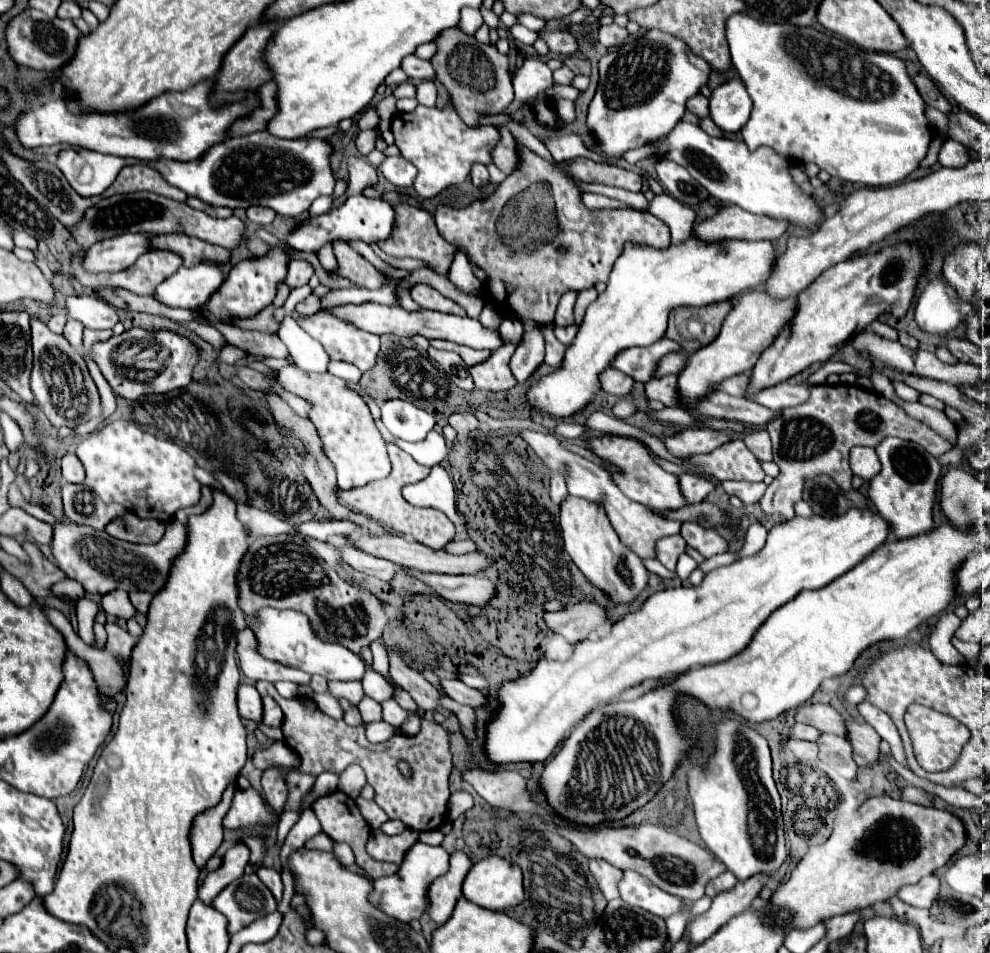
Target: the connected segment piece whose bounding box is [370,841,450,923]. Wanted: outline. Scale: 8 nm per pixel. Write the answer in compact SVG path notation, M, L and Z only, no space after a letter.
M420 841L414 843L406 851L406 855L404 855L404 859L402 859L402 863L400 863L400 867L398 867L398 871L394 875L374 881L374 891L370 893L370 901L374 905L378 905L386 915L390 915L390 917L394 917L398 921L410 923L414 919L420 919L420 915L428 907L428 895L426 895L428 887L440 875L444 875L448 871L448 859L450 859L450 855L442 847L424 845Z

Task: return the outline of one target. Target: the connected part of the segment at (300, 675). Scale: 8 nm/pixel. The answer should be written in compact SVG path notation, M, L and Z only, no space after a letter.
M242 629L238 633L238 659L240 659L240 669L244 675L252 681L298 681L300 685L310 683L310 675L306 671L296 671L294 667L282 667L282 663L272 663L270 659L264 659L256 651L256 637L252 635L250 629Z

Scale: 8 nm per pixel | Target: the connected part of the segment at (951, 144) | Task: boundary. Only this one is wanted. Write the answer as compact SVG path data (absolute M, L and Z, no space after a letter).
M946 139L942 149L940 149L938 161L944 167L964 167L970 161L970 157L968 157L968 151L966 151L966 147L962 143Z

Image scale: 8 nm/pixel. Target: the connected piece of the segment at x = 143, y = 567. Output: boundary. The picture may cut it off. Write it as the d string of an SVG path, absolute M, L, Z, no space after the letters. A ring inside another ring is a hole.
M10 485L8 499L10 499L11 507L20 507L41 521L48 521L50 525L58 523L54 527L52 555L60 563L60 569L70 579L80 581L84 585L86 593L90 593L90 595L96 595L96 593L104 595L104 593L108 593L112 589L124 589L124 591L142 589L142 591L150 591L150 593L160 591L162 585L168 579L168 569L172 565L172 559L186 545L186 527L182 523L178 523L176 519L166 523L166 533L164 533L164 537L156 545L152 545L150 549L134 549L134 543L126 543L126 541L114 539L106 531L96 531L96 529L86 527L86 525L60 523L46 509L38 507L38 505L35 507L26 501L16 485ZM128 553L132 553L136 557L134 565L128 565Z

